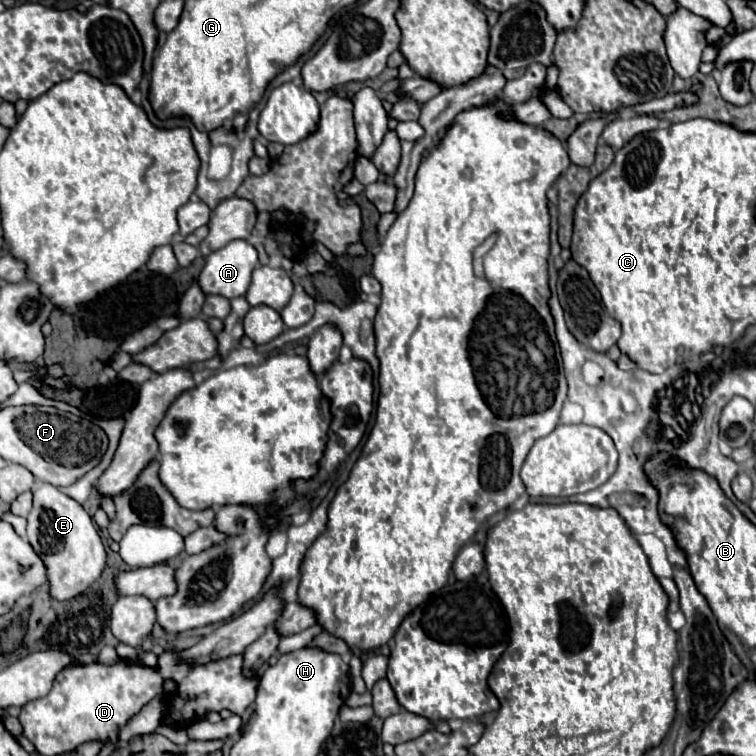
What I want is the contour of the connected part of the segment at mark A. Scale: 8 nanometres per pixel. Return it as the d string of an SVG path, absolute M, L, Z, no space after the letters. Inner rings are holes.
M237 239L207 257L197 285L205 295L235 299L247 293L251 273L257 265L257 251L247 241Z

